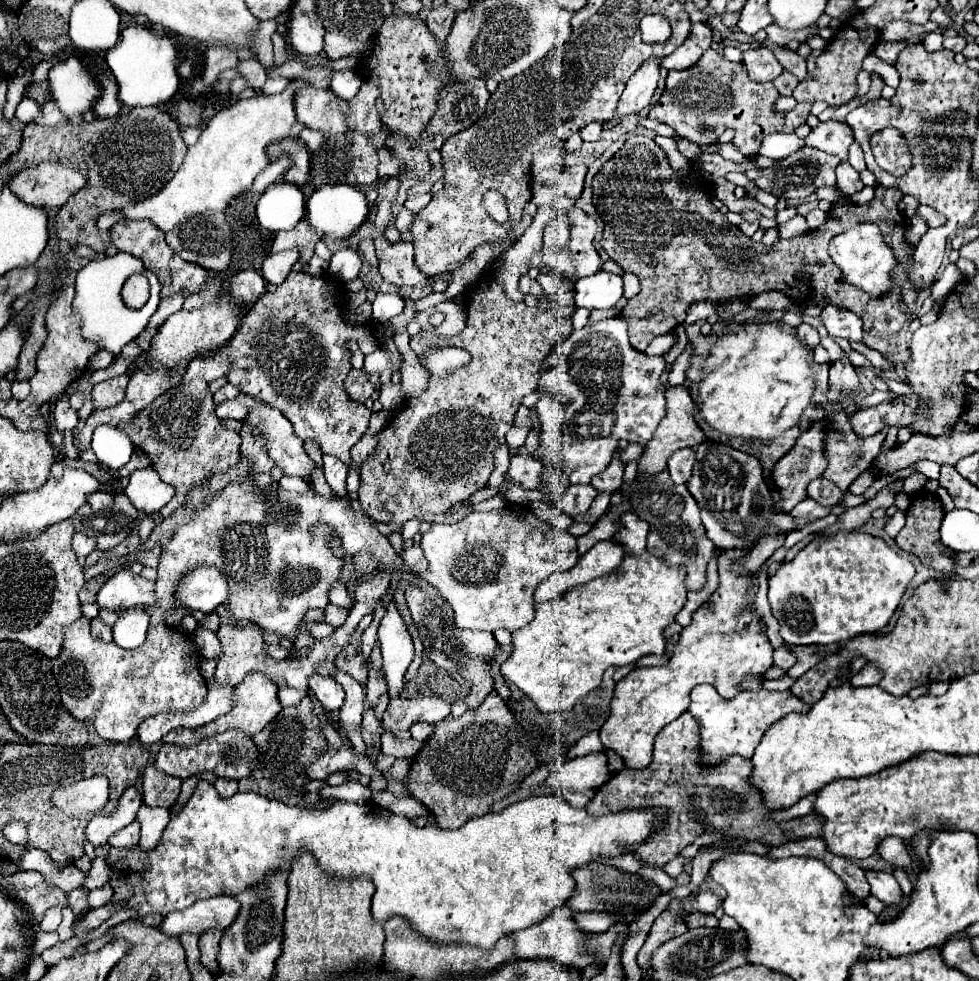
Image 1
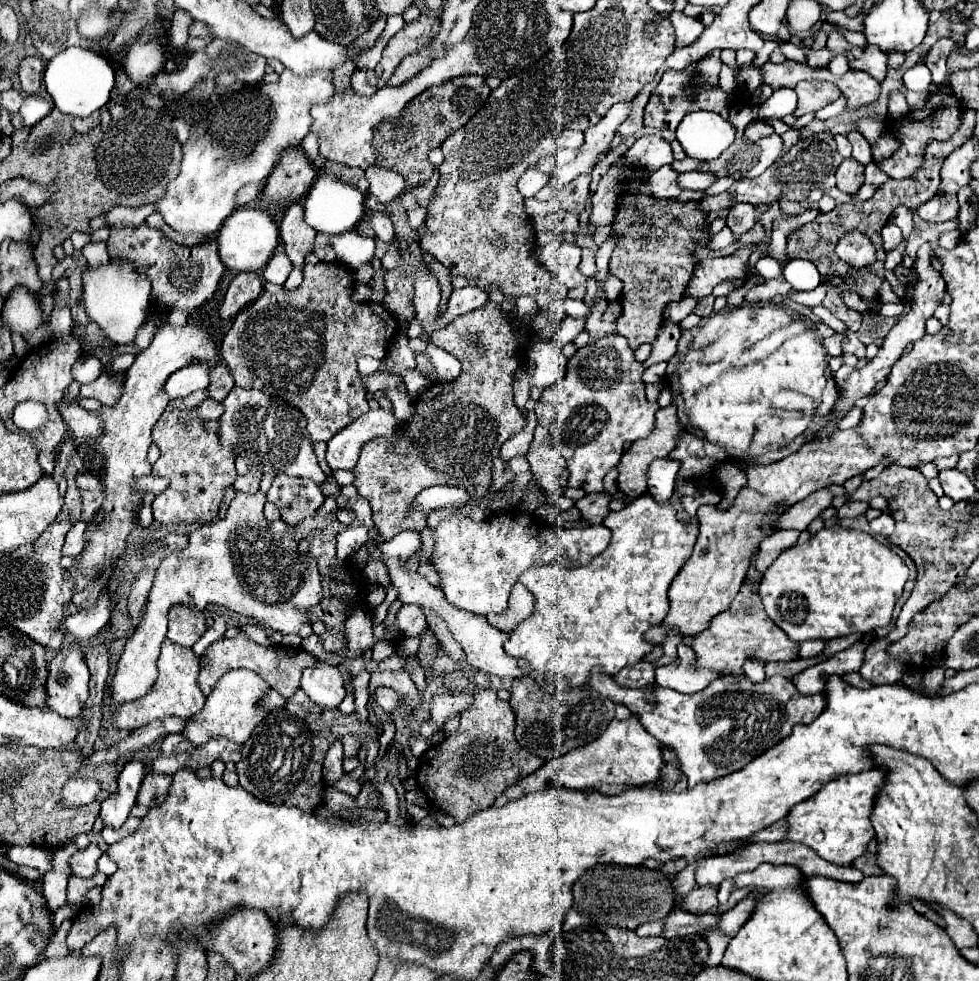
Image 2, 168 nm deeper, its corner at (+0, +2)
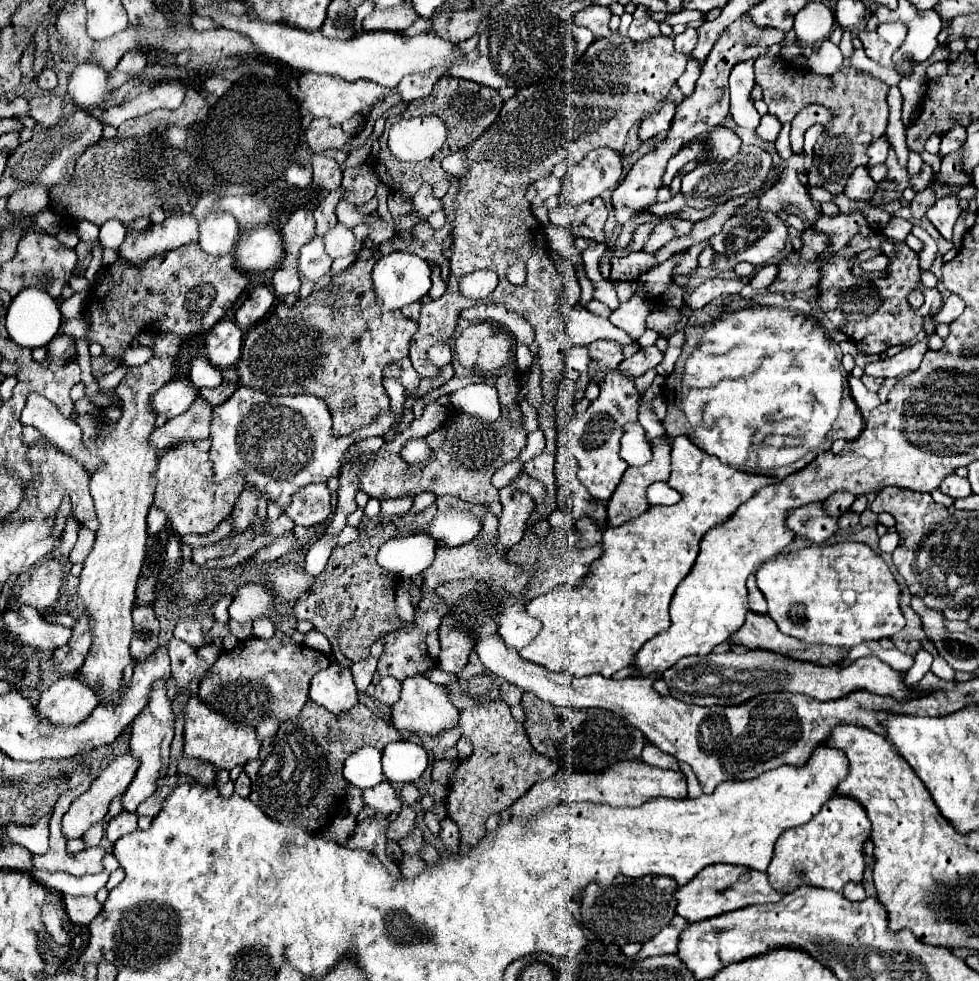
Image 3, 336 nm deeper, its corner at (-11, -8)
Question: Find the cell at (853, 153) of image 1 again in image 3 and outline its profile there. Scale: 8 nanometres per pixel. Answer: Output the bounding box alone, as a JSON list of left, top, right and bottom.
[868,136,890,166]

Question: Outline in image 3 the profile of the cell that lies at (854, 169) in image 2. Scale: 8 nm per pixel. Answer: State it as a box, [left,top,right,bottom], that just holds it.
[844,166,878,200]

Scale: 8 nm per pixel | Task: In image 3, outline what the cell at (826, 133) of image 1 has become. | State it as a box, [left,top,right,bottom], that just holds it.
[682,146,772,210]

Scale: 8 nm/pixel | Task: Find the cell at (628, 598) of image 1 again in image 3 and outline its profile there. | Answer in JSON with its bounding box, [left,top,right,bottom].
[520,436,780,678]

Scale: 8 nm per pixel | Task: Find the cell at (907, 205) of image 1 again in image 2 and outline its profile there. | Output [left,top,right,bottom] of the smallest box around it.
[891,206,915,238]

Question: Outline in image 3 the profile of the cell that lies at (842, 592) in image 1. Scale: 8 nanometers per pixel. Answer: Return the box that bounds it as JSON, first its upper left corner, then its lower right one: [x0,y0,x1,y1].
[756,542,904,648]

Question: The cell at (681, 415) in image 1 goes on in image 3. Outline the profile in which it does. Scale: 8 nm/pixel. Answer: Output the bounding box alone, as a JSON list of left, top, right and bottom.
[606,436,670,526]

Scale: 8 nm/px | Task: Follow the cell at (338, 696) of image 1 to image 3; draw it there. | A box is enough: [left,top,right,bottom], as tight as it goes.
[310,664,358,714]

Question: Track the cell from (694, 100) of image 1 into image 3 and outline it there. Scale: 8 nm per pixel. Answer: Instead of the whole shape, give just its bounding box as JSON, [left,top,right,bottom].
[638,100,676,142]

